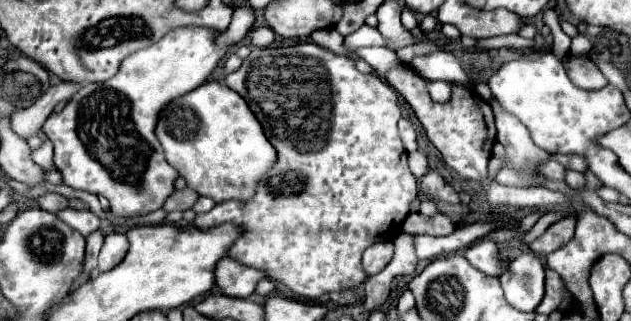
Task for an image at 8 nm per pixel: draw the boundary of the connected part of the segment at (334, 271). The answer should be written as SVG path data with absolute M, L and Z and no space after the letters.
M299 43L299 45L293 45L293 47L279 47L279 49L253 47L249 57L243 61L243 65L235 73L227 75L225 83L227 83L227 87L237 91L247 101L247 105L251 107L251 111L259 119L269 143L275 147L277 161L263 175L263 179L257 183L257 191L255 191L255 195L249 201L231 199L231 201L217 203L209 213L199 213L195 217L195 225L201 227L201 229L209 229L209 227L215 227L215 225L227 223L227 221L243 225L245 233L229 249L229 257L239 257L239 261L243 261L247 265L255 265L259 269L267 269L267 273L269 273L269 277L273 281L281 281L283 285L287 285L299 297L317 299L323 293L345 291L345 289L353 289L353 287L361 285L365 281L365 271L361 267L363 251L369 245L377 243L377 241L393 241L399 235L399 231L401 231L401 223L409 215L411 201L417 197L417 179L409 171L407 151L403 149L403 143L401 143L399 133L397 133L397 121L401 119L401 107L399 107L399 101L397 101L397 91L387 81L375 77L375 73L371 73L371 75L359 73L357 67L355 67L355 61L351 61L349 57L337 55L337 53L329 51L329 49L323 49L323 47L315 45L315 43Z

